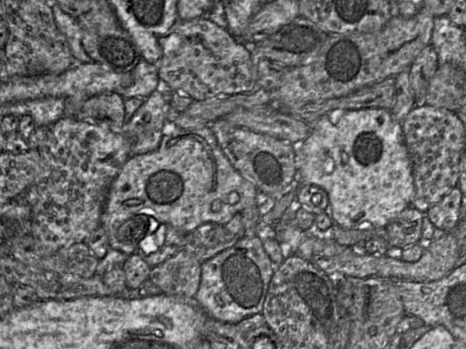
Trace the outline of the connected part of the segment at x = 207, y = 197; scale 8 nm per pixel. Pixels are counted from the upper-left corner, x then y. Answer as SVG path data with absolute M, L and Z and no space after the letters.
M166 121L159 147L148 153L130 155L112 181L101 214L101 227L108 235L110 248L131 255L138 246L138 239L121 241L117 233L119 227L136 214L146 214L159 223L190 233L204 223L227 223L235 214L242 213L246 208L257 206L257 193L258 189L254 182L233 167L218 145L210 125L183 129Z

